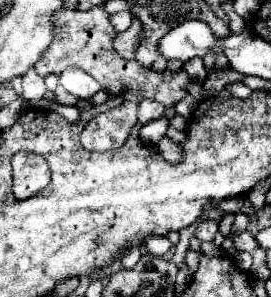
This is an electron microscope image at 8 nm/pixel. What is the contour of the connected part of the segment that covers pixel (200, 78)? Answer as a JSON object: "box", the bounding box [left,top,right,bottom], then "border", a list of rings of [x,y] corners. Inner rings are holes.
{"box":[183,57,207,85],"border":[[[195,57],[184,64],[183,70],[190,77],[189,80],[191,83],[202,85],[207,79],[207,72],[203,60],[199,57]]]}

